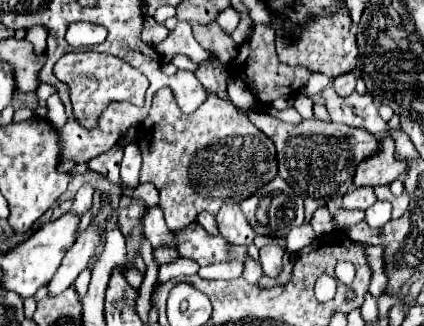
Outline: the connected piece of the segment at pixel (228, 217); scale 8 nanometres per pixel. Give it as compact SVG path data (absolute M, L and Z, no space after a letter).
M226 204L224 208L220 208L216 222L220 234L230 244L252 244L256 238L256 232L252 232L252 226L236 204Z

